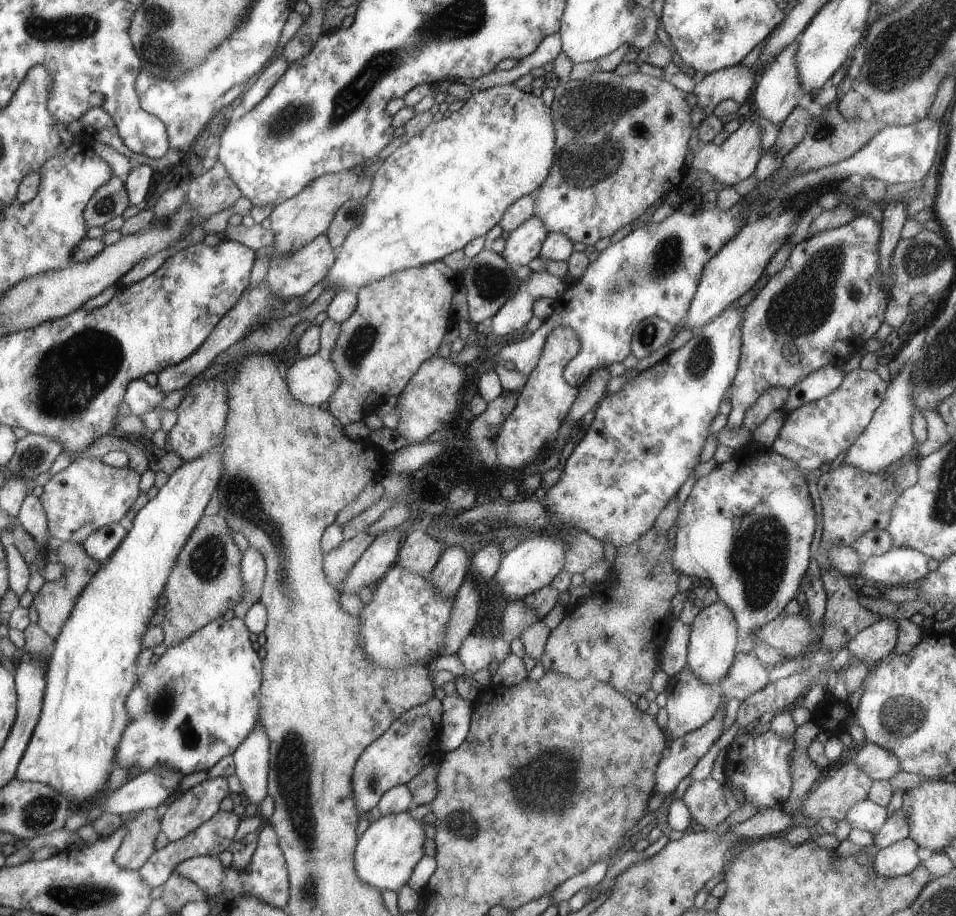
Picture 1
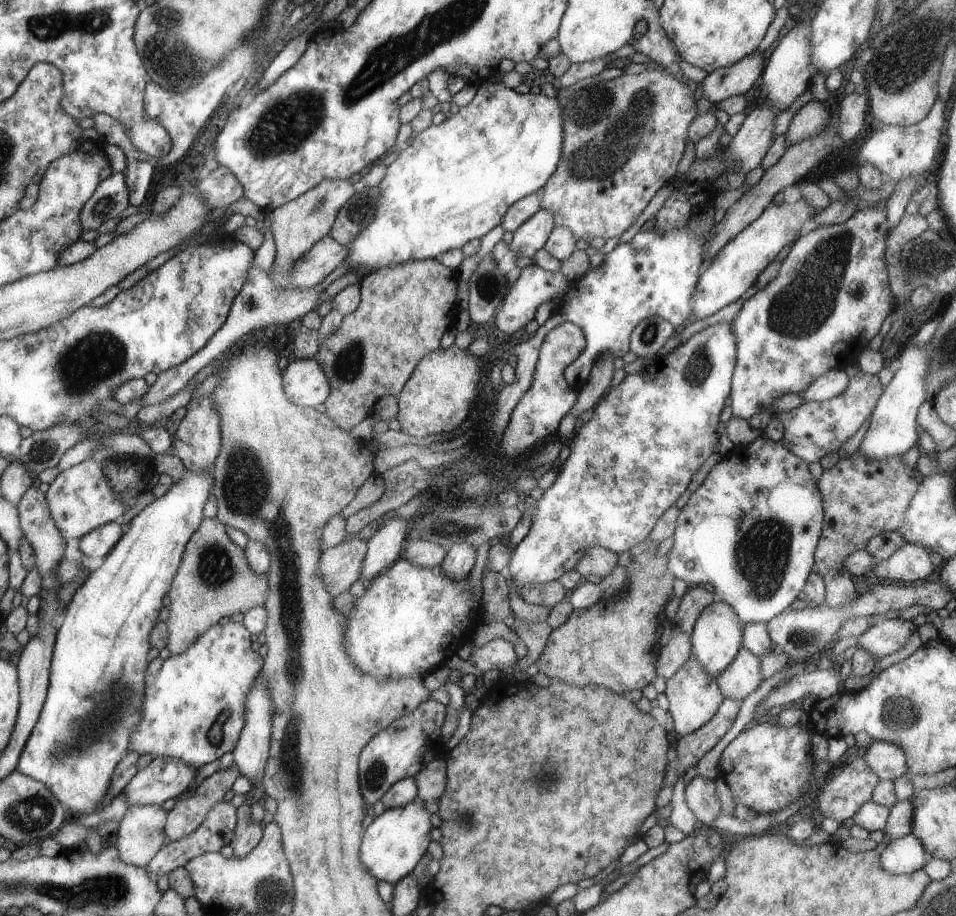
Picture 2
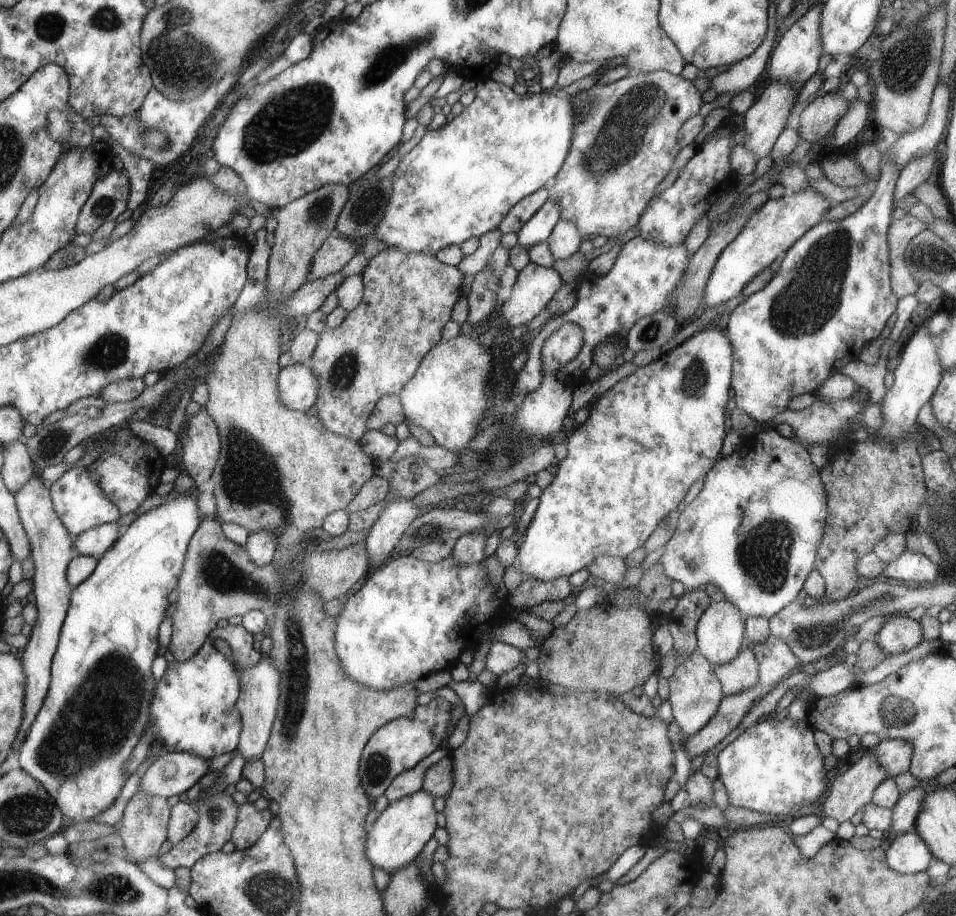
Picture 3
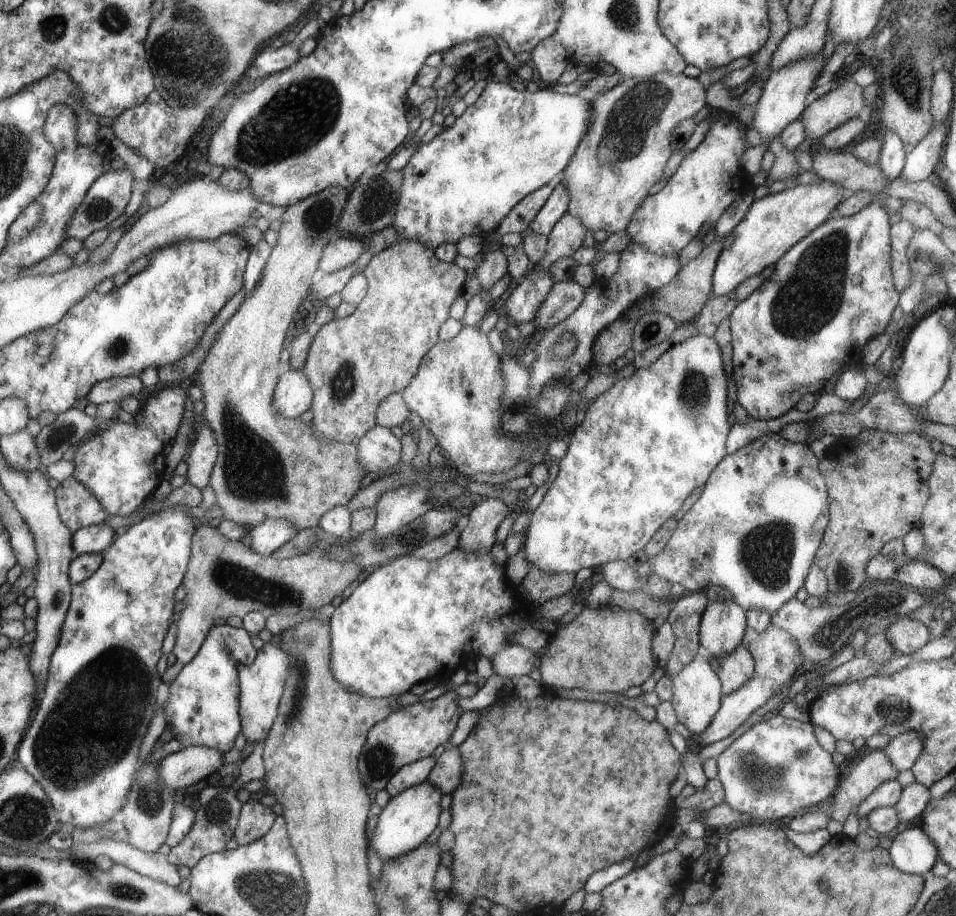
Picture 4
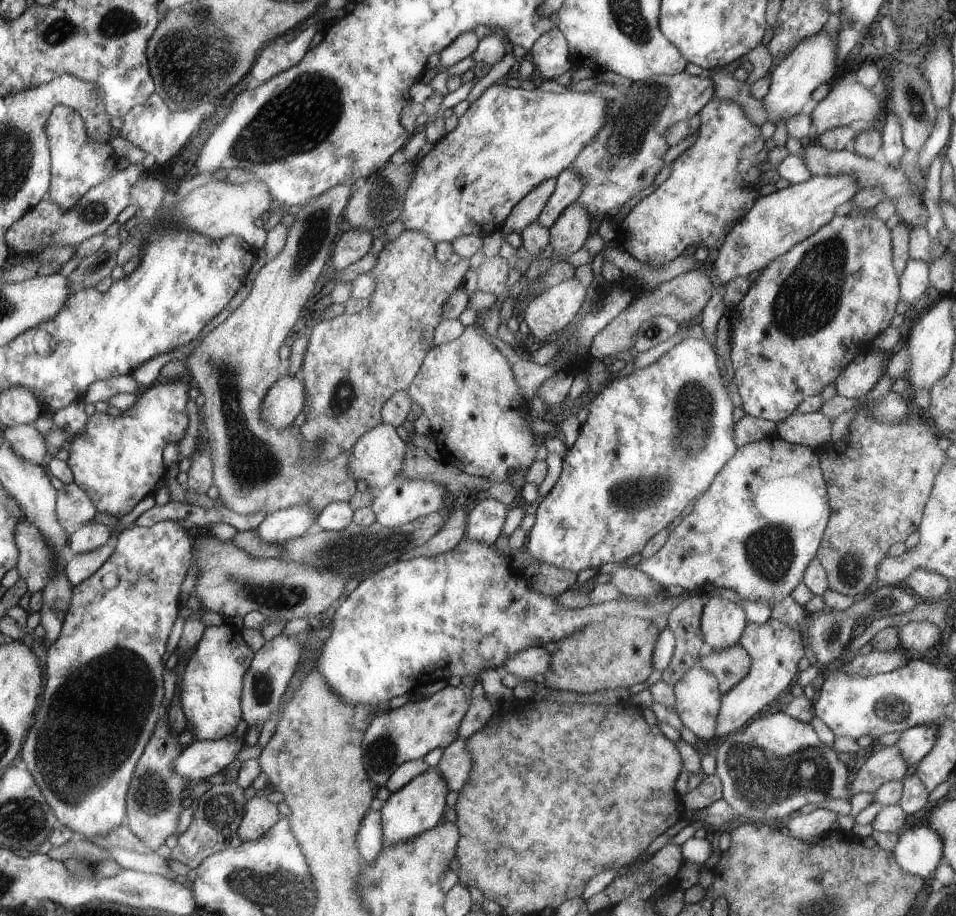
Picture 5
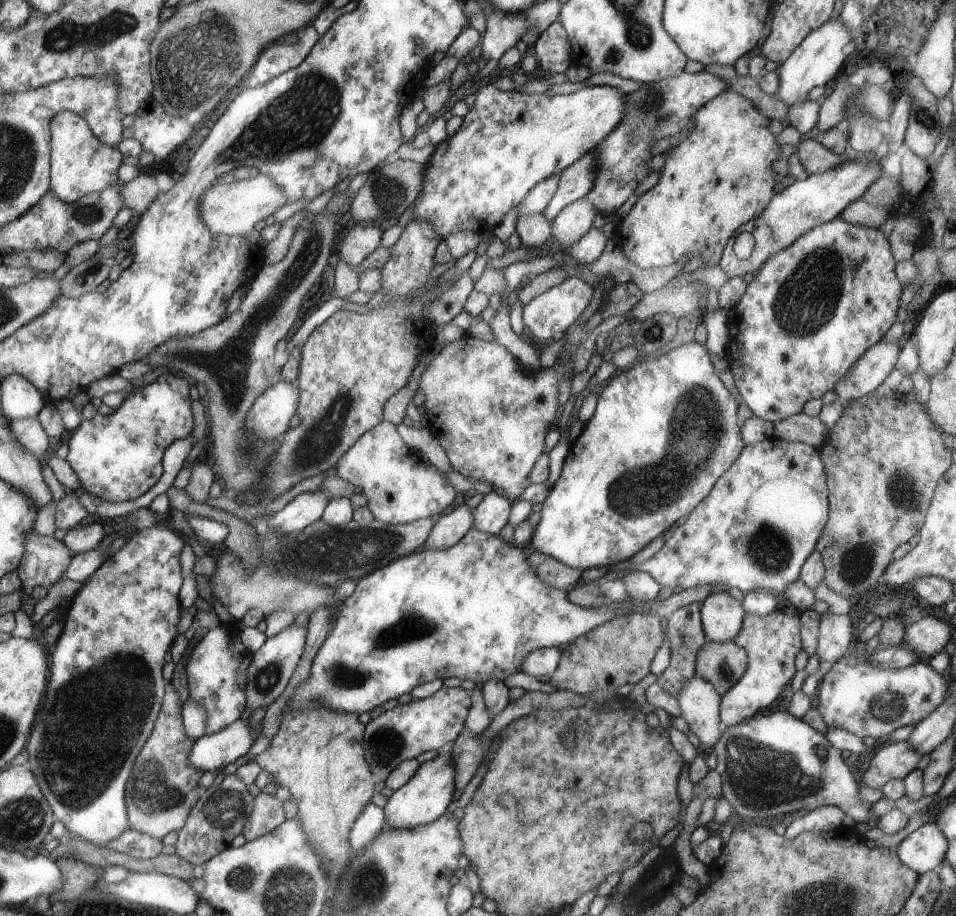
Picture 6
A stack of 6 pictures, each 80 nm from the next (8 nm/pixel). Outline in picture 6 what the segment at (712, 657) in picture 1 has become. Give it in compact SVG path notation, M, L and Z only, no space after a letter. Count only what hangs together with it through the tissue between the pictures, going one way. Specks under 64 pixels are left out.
M715 589L701 603L701 623L704 634L712 642L732 641L743 628L745 610L742 603L725 589Z

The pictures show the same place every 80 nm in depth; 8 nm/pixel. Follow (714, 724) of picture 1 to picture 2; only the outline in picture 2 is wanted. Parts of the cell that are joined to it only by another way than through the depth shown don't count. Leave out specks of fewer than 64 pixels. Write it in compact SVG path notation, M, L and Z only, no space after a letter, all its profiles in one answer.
M725 698L718 707L716 714L704 723L692 734L678 738L676 743L676 754L670 767L667 767L670 784L686 772L686 770L700 762L720 739L730 730L738 716L738 710L742 701Z

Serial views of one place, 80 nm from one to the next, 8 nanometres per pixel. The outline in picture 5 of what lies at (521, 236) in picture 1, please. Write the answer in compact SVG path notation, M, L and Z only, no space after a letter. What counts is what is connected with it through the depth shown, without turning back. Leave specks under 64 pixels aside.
M572 164L570 168L563 170L556 178L557 183L554 192L537 218L547 229L556 222L565 208L577 202L577 198L583 191L583 184L575 175L574 168L575 165Z

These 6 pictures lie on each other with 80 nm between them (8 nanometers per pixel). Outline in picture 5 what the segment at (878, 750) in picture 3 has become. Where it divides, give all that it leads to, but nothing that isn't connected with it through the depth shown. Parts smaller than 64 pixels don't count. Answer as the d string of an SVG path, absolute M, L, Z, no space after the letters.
M932 723L916 725L903 732L896 746L909 762L909 766L919 763L934 748L940 730L936 723Z

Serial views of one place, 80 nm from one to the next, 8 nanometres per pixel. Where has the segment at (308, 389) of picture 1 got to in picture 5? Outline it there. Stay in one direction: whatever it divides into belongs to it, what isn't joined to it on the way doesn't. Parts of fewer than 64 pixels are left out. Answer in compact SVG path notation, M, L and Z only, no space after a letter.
M282 375L268 392L262 406L262 418L270 426L285 429L307 404L306 384L298 376Z

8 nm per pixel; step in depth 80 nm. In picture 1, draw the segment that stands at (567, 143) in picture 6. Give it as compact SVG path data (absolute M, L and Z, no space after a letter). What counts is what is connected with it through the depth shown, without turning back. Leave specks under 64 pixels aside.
M514 84L498 85L483 91L473 92L460 110L453 112L448 118L444 117L440 121L430 123L420 134L408 139L390 157L386 158L384 164L375 172L372 189L364 202L363 218L360 224L348 233L345 243L338 248L336 260L323 279L329 280L325 290L338 286L338 291L345 290L357 293L362 290L363 286L371 285L386 277L387 274L440 261L447 254L463 249L471 240L484 237L490 228L494 228L501 221L500 218L503 218L504 213L513 202L534 193L547 180L552 168L554 168L554 162L558 160L556 158L554 119L552 110L544 104L541 96L534 96L532 92L526 94Z

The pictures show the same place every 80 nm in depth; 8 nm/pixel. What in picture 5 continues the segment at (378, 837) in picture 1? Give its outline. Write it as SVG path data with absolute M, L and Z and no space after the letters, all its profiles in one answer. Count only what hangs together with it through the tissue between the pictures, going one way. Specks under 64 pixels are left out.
M430 767L423 775L417 776L406 786L393 792L385 801L382 812L383 844L384 846L411 841L411 838L434 829L446 812L446 794L450 792L445 778L438 767Z

